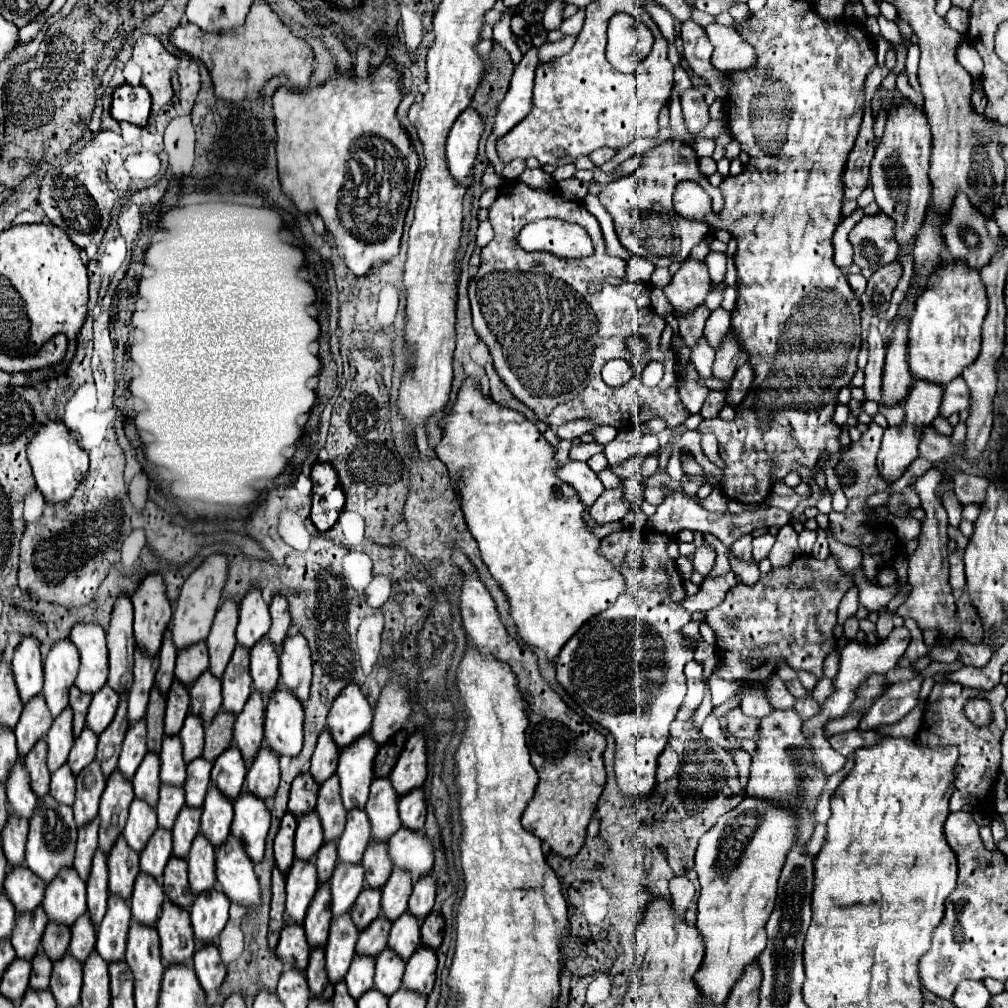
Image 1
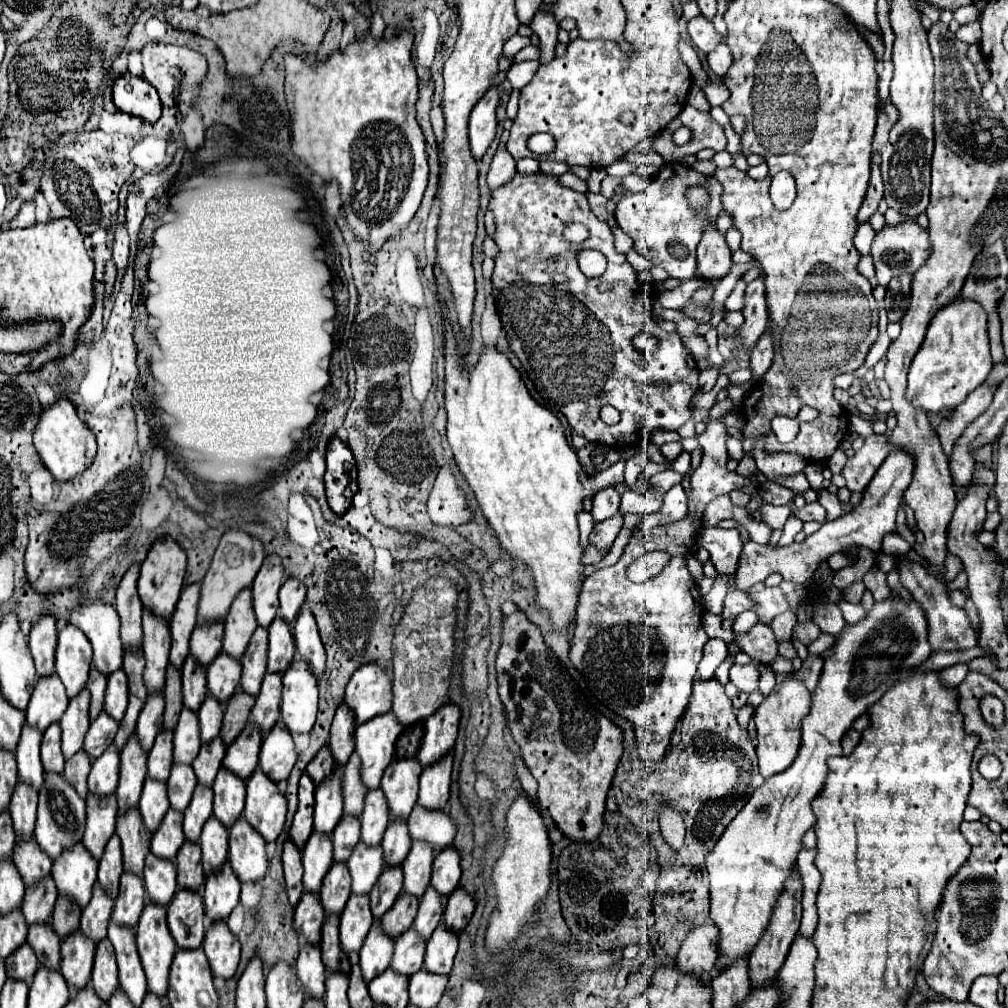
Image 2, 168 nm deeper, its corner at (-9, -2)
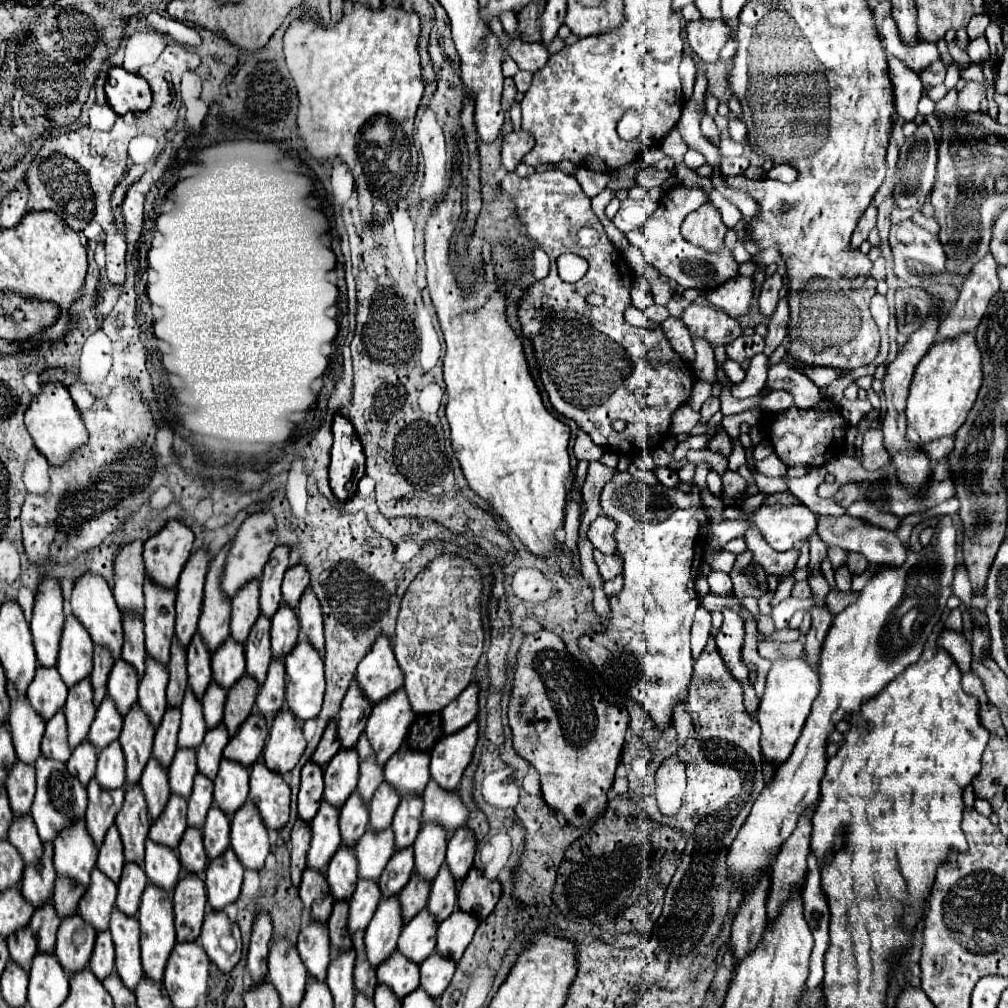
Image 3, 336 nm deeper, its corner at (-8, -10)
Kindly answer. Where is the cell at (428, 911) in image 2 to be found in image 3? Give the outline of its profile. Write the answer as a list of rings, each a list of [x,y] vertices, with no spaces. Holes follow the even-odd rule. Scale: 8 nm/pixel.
[[[444,863],[438,871],[438,877],[432,883],[428,909],[436,915],[436,921],[440,923],[446,917],[450,917],[450,913],[456,909],[456,901],[458,901],[458,881],[450,875],[450,869]]]

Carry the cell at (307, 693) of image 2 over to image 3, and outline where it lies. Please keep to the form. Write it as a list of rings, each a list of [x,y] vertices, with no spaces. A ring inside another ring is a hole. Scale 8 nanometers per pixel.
[[[300,641],[290,655],[284,659],[286,663],[286,703],[288,709],[300,719],[312,719],[320,713],[322,697],[324,697],[324,659],[320,657],[310,641]]]

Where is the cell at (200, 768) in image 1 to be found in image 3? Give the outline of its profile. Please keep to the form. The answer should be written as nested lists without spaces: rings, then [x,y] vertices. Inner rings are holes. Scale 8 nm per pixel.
[[[220,723],[214,727],[214,731],[206,731],[206,739],[198,747],[198,771],[202,771],[206,777],[214,779],[218,773],[218,763],[222,759],[222,751],[228,745],[230,735],[226,735],[226,725]]]

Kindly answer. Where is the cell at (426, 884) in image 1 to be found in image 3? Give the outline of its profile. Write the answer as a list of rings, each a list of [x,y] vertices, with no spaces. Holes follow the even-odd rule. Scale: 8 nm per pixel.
[[[462,825],[462,829],[452,833],[446,851],[446,863],[456,879],[464,877],[470,871],[474,853],[476,853],[476,837],[466,825]]]

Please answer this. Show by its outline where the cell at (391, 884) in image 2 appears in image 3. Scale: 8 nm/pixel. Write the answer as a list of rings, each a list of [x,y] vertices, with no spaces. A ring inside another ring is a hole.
[[[406,847],[406,851],[396,851],[378,879],[382,895],[390,897],[400,893],[408,883],[412,871],[414,871],[414,851],[410,851],[410,847]]]

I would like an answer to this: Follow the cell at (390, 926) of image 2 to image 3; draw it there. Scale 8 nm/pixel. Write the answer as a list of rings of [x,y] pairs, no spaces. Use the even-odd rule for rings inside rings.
[[[412,875],[408,885],[400,891],[400,903],[402,903],[402,915],[404,921],[410,921],[418,911],[426,907],[426,899],[430,895],[430,883],[422,883],[418,875]]]

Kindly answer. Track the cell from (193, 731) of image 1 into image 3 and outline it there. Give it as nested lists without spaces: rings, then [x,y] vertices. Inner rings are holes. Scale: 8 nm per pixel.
[[[210,683],[210,687],[206,689],[206,695],[202,697],[208,729],[216,727],[222,721],[224,703],[226,703],[226,691],[222,691],[222,687],[218,687],[218,683]]]

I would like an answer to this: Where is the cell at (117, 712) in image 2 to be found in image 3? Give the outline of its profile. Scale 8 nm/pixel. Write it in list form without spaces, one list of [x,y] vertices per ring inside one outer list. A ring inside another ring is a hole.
[[[118,659],[108,677],[108,693],[116,701],[118,711],[126,715],[136,701],[138,693],[138,675],[134,675],[134,667],[130,667],[124,659]]]

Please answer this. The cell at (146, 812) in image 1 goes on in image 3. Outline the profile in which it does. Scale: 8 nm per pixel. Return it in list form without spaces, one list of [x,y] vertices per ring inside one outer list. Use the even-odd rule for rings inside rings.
[[[150,757],[150,761],[146,763],[146,769],[142,773],[140,785],[146,795],[148,813],[152,815],[152,819],[158,819],[158,815],[162,813],[162,809],[166,807],[166,803],[170,799],[168,771],[162,771],[162,767],[158,767],[158,759]]]

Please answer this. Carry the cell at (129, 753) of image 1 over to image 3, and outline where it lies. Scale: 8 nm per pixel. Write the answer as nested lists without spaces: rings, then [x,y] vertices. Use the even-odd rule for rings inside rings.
[[[146,659],[146,675],[140,679],[138,689],[138,703],[144,709],[144,713],[150,717],[152,725],[158,727],[162,721],[162,715],[166,713],[166,667],[158,667],[154,659]]]

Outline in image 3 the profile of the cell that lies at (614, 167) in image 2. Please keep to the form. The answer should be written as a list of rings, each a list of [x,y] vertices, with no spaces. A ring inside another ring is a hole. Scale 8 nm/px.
[[[648,167],[644,171],[640,171],[638,175],[638,185],[644,189],[654,189],[654,187],[662,187],[662,183],[670,177],[668,171],[658,171],[654,167]]]

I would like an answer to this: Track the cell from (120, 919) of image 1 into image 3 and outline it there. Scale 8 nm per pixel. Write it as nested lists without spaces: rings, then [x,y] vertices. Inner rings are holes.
[[[126,863],[122,871],[122,879],[118,883],[116,907],[126,915],[136,915],[140,907],[140,897],[148,885],[146,873],[136,863]]]

